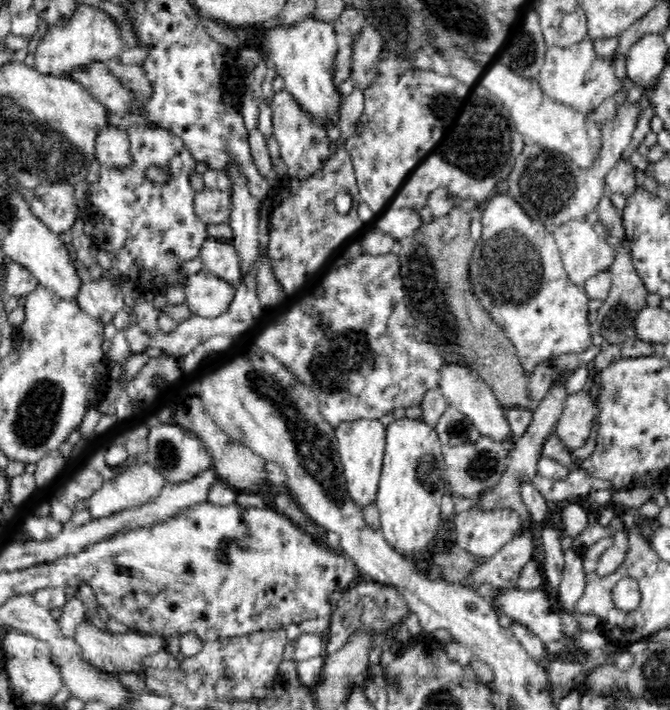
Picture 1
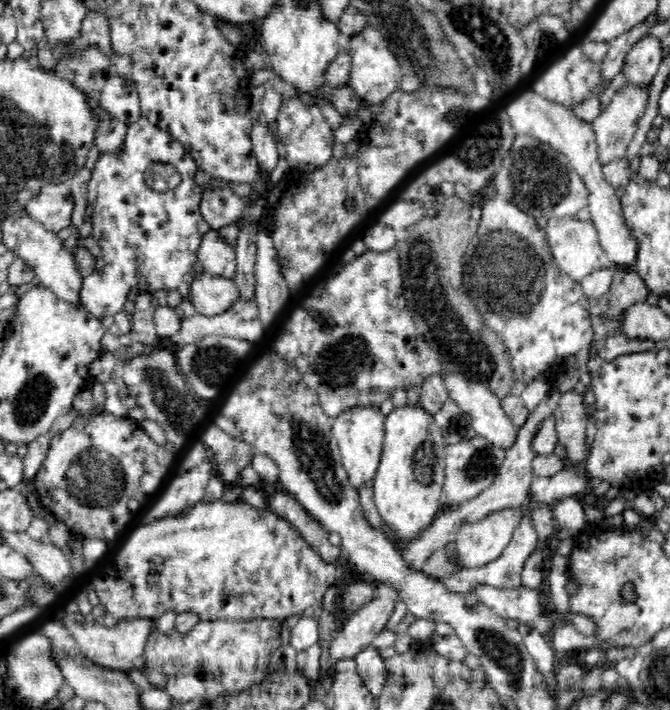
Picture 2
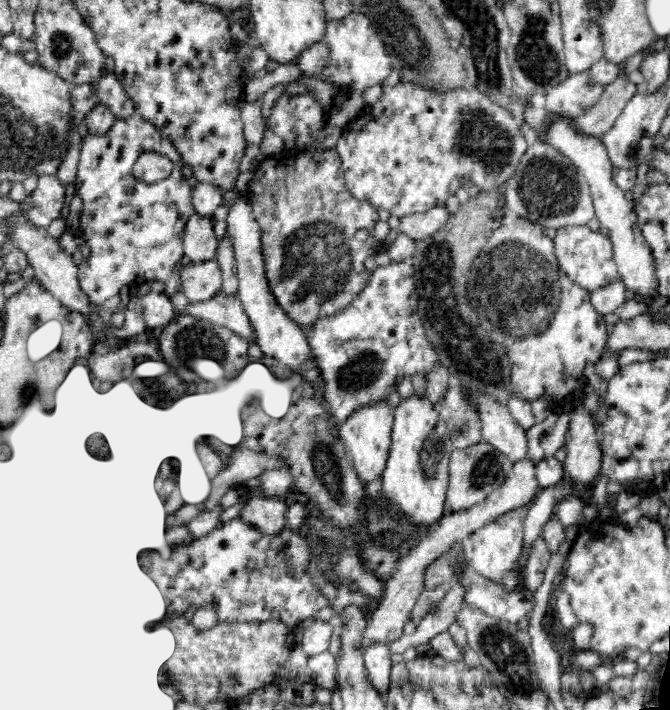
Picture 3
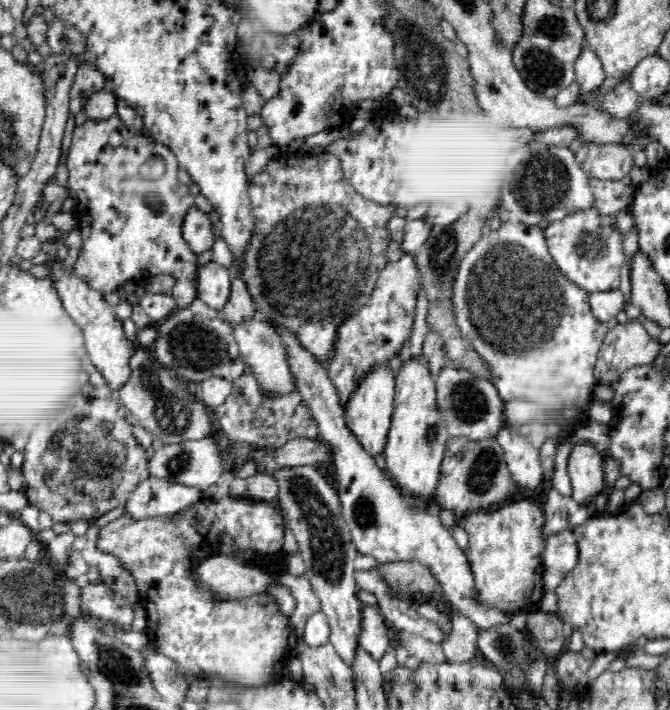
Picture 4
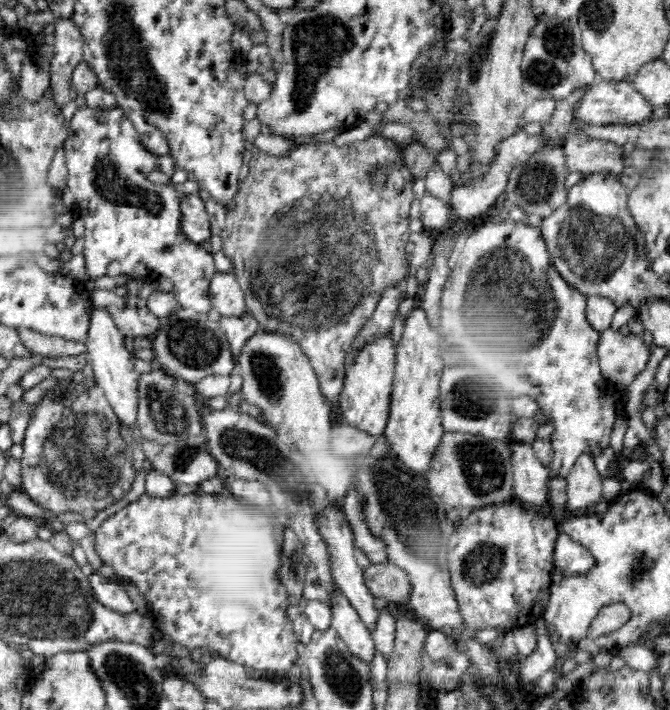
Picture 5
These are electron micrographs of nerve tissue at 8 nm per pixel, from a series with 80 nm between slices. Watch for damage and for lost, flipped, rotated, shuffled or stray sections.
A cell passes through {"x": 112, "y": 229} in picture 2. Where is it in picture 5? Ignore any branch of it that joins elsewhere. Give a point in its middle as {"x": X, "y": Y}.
{"x": 133, "y": 227}

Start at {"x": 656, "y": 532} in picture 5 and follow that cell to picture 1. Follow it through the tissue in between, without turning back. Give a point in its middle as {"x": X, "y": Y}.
{"x": 668, "y": 593}

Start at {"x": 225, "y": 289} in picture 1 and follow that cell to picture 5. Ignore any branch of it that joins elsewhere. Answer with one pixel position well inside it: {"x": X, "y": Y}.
{"x": 227, "y": 297}

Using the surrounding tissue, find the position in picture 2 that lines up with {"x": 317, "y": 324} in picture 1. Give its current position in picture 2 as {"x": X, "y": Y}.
{"x": 316, "y": 323}

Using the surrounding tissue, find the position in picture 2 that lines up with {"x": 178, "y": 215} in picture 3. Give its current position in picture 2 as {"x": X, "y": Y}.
{"x": 191, "y": 227}

